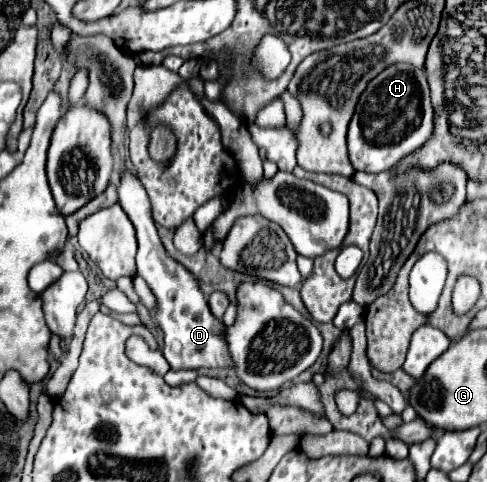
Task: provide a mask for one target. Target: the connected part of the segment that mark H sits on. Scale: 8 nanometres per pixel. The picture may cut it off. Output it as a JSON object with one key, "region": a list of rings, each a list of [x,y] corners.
{"region":[[[392,64],[380,72],[374,80],[368,82],[368,88],[362,92],[352,120],[348,124],[348,156],[356,170],[364,172],[386,172],[402,156],[410,154],[414,148],[424,144],[432,136],[434,108],[430,104],[430,88],[426,82],[424,70],[412,64]]]}

